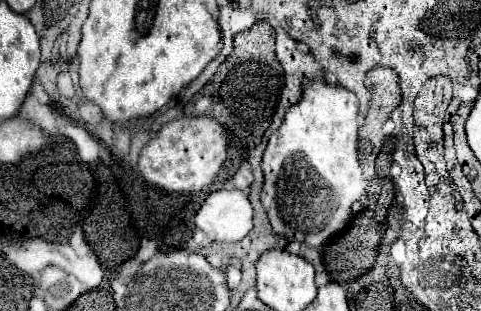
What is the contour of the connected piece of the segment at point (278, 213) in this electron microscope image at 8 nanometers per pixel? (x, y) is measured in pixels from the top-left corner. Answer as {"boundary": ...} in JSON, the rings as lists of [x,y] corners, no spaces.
{"boundary":[[[304,79],[304,95],[302,101],[292,105],[286,111],[284,123],[276,129],[266,145],[262,157],[262,173],[264,173],[264,187],[262,187],[262,205],[268,213],[270,225],[276,235],[284,237],[286,241],[298,241],[314,249],[322,249],[332,235],[344,231],[350,219],[354,217],[360,199],[364,195],[362,183],[362,169],[358,163],[358,99],[336,85],[328,85],[324,81],[310,81]]]}

